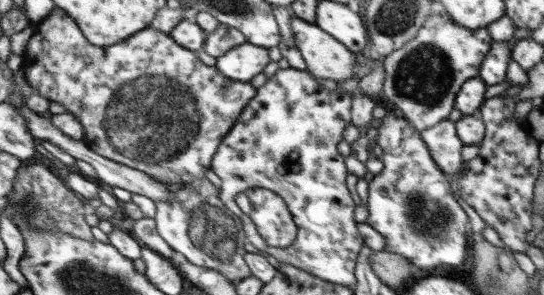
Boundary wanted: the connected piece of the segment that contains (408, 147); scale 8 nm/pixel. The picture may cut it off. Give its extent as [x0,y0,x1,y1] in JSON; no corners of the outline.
[366,111,467,271]

